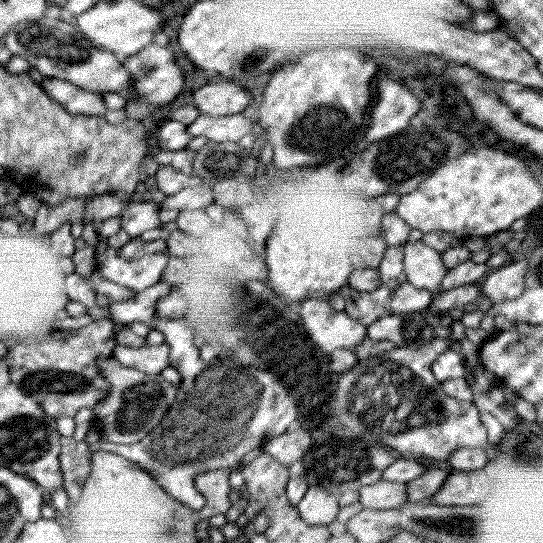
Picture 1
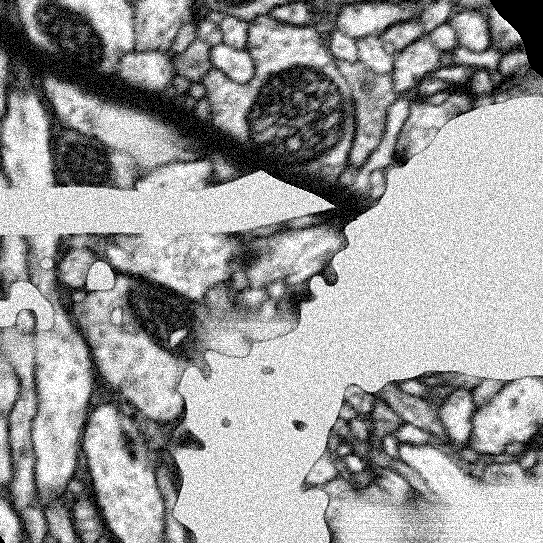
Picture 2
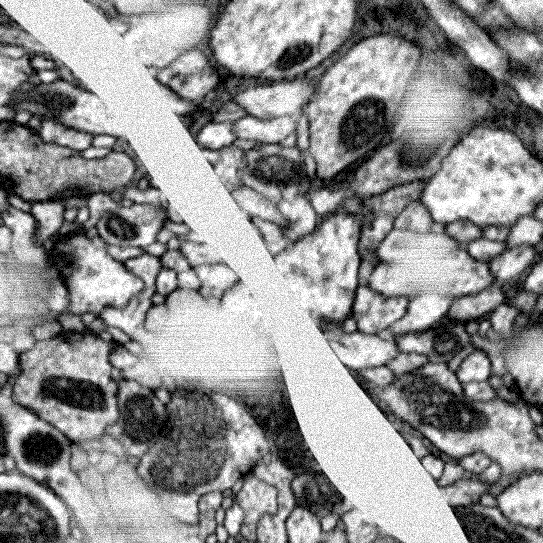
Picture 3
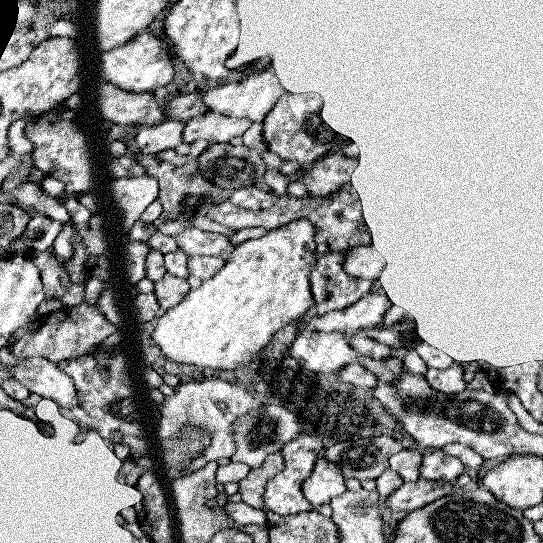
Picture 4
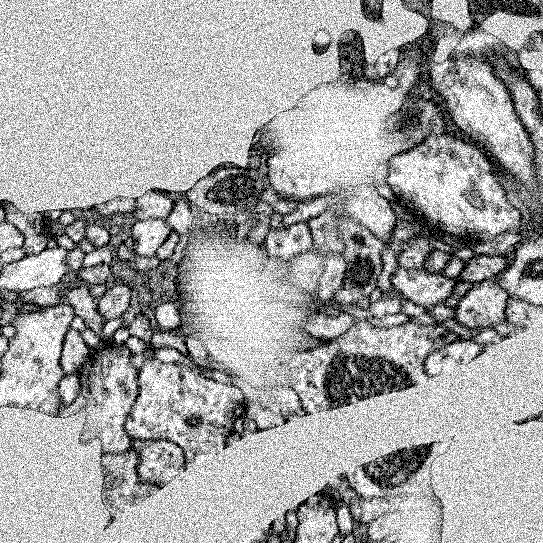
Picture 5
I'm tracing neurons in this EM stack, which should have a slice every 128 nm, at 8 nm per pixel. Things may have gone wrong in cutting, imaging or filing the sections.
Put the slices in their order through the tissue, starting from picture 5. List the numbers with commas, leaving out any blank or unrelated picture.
5, 2, 1, 3, 4

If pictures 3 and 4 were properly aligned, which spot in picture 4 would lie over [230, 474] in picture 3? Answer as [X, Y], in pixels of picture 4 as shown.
[227, 442]

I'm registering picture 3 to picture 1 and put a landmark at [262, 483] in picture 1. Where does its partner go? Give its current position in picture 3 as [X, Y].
[251, 508]

